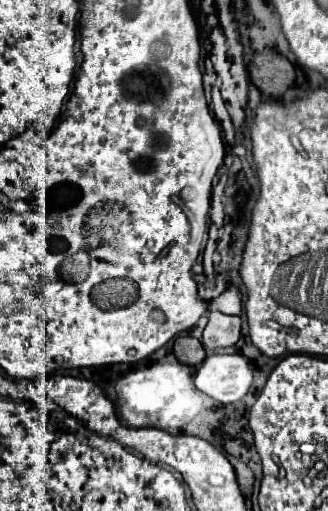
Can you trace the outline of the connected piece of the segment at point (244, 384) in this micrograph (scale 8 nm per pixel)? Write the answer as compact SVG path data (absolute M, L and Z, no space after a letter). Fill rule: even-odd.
M213 354L195 372L195 386L221 404L241 400L251 382L249 360L241 354Z

